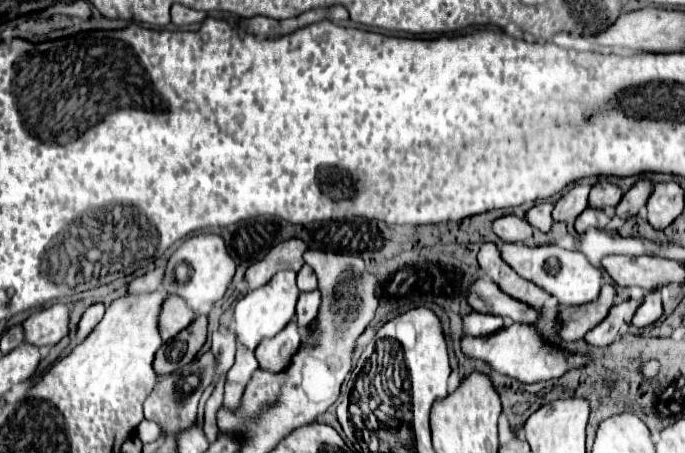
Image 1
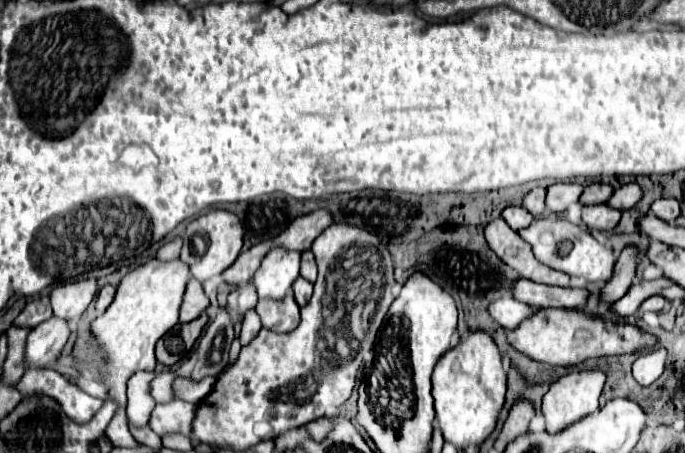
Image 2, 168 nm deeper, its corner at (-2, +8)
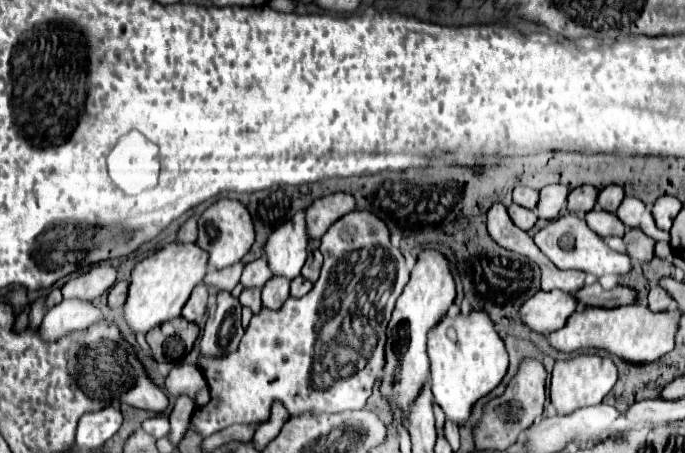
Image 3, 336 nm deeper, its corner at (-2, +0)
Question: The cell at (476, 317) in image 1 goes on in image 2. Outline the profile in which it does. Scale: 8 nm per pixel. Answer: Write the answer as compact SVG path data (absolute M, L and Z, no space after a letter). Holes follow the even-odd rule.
M500 298L488 306L488 312L498 326L512 330L534 310L530 310L530 306L522 306L520 302L514 302L514 298Z

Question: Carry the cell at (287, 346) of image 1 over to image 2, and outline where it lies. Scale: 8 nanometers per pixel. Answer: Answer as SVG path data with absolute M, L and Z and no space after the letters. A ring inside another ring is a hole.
M286 294L282 302L258 302L256 314L262 320L262 328L286 334L296 330L300 320L300 306L294 302L294 294Z

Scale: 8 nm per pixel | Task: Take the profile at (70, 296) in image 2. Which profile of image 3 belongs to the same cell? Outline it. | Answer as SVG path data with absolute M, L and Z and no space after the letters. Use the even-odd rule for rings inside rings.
M110 264L94 266L90 272L68 280L62 287L62 296L63 298L76 296L76 298L86 298L86 300L96 300L114 286L116 276L118 276L116 266L110 266Z

